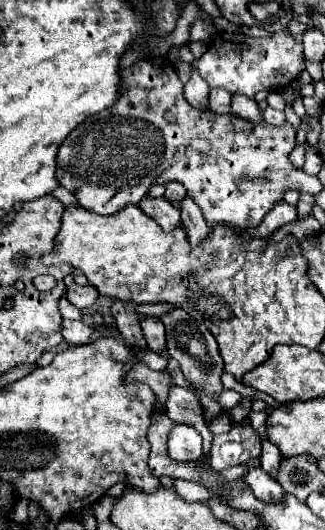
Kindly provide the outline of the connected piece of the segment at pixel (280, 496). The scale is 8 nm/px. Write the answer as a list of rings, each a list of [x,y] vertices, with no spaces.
[[[260,467],[258,469],[250,469],[248,475],[244,477],[244,481],[248,481],[254,497],[258,501],[264,501],[264,503],[280,503],[284,501],[284,489],[282,485],[272,479],[268,473],[264,473]]]

